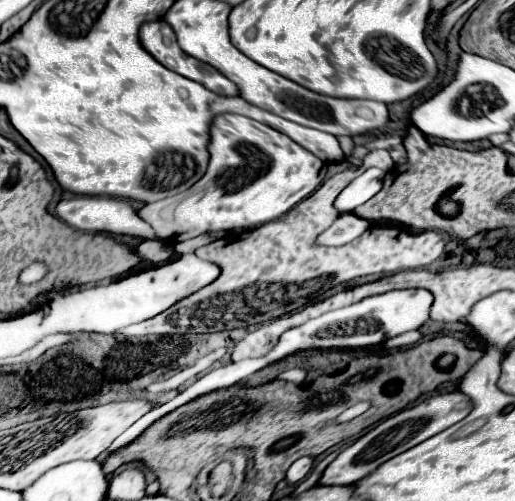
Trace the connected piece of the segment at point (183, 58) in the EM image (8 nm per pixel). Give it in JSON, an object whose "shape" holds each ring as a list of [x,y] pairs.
{"shape":[[[167,21],[143,23],[143,27],[141,27],[141,31],[139,31],[139,37],[141,37],[143,47],[147,47],[147,51],[151,51],[151,55],[153,55],[155,59],[159,59],[159,63],[163,63],[167,69],[171,69],[171,71],[175,71],[175,73],[179,73],[179,75],[183,75],[183,77],[187,77],[187,79],[193,79],[193,81],[197,81],[197,83],[201,83],[201,85],[205,85],[207,89],[215,91],[217,95],[227,95],[227,97],[237,97],[237,95],[239,95],[239,89],[235,87],[235,83],[231,83],[231,79],[227,79],[227,77],[225,77],[221,71],[217,71],[215,67],[211,67],[211,65],[207,65],[207,63],[203,63],[203,61],[199,61],[199,59],[187,55],[187,53],[179,47],[179,43],[175,41],[175,33],[171,31],[171,25],[169,25]]]}

